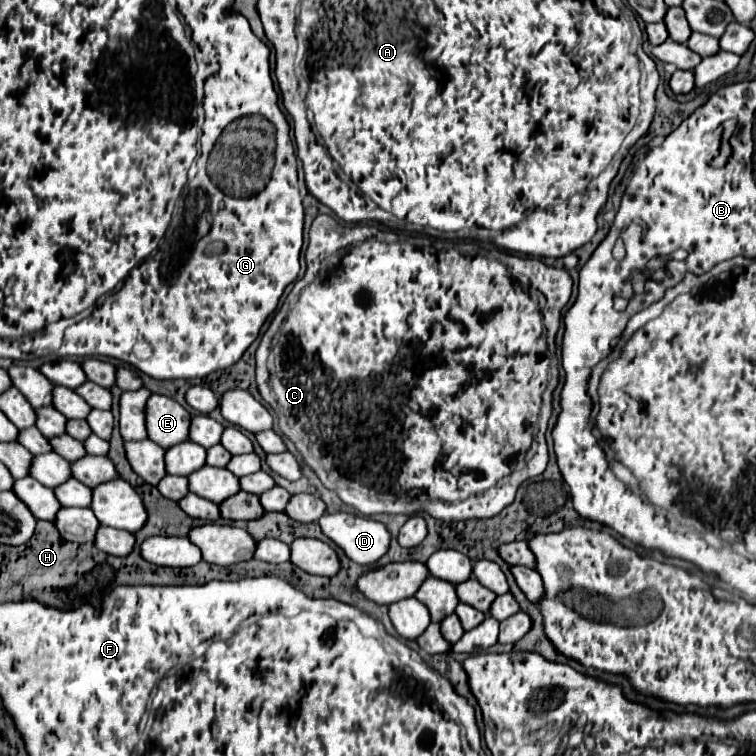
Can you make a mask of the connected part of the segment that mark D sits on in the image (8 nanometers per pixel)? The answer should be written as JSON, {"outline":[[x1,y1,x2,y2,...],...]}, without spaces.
{"outline":[[347,512,323,514,321,532,357,564,377,562,389,548,389,532,381,522]]}

